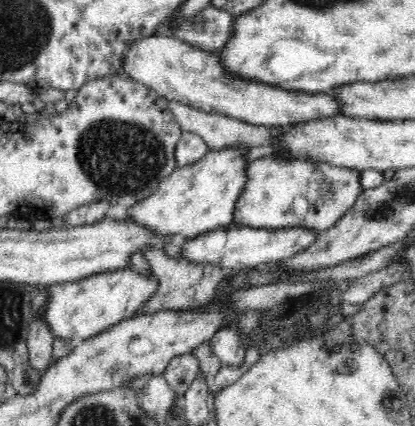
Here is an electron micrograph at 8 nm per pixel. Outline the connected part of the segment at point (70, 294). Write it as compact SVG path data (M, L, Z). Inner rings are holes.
M129 265L121 270L93 274L92 277L81 278L80 281L52 284L48 291L51 297L47 301L44 317L47 318L54 337L72 339L76 336L84 341L134 316L148 304L151 297L159 291L159 287L159 278L153 272L152 277L147 277L134 271Z

